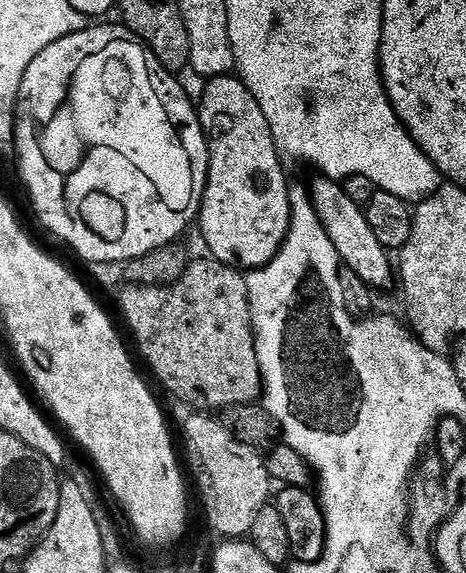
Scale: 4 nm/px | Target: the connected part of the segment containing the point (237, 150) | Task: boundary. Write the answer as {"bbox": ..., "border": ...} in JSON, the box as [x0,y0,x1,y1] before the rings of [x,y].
{"bbox":[197,75,288,271],"border":[[[234,75],[214,76],[205,85],[202,105],[197,106],[200,121],[208,123],[205,133],[210,147],[210,167],[200,212],[202,237],[213,260],[239,271],[263,269],[274,258],[276,247],[282,244],[283,234],[274,233],[274,209],[285,210],[288,205],[285,196],[274,197],[274,185],[286,181],[278,162],[279,150],[266,137],[265,123],[255,120],[241,125],[238,122],[238,117],[258,119],[262,115],[242,80]]]}

